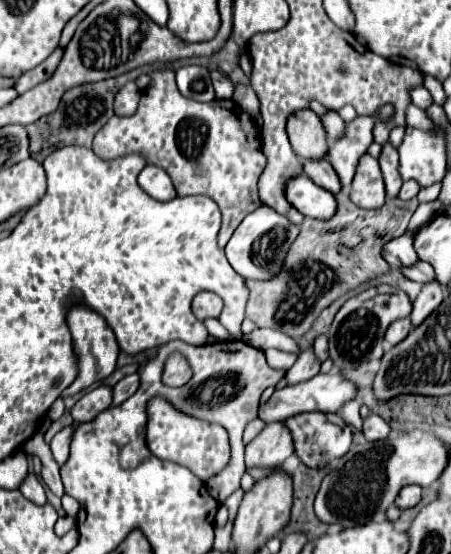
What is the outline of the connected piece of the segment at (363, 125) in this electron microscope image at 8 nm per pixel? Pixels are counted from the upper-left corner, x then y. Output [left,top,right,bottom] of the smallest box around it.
[326,105,394,191]

